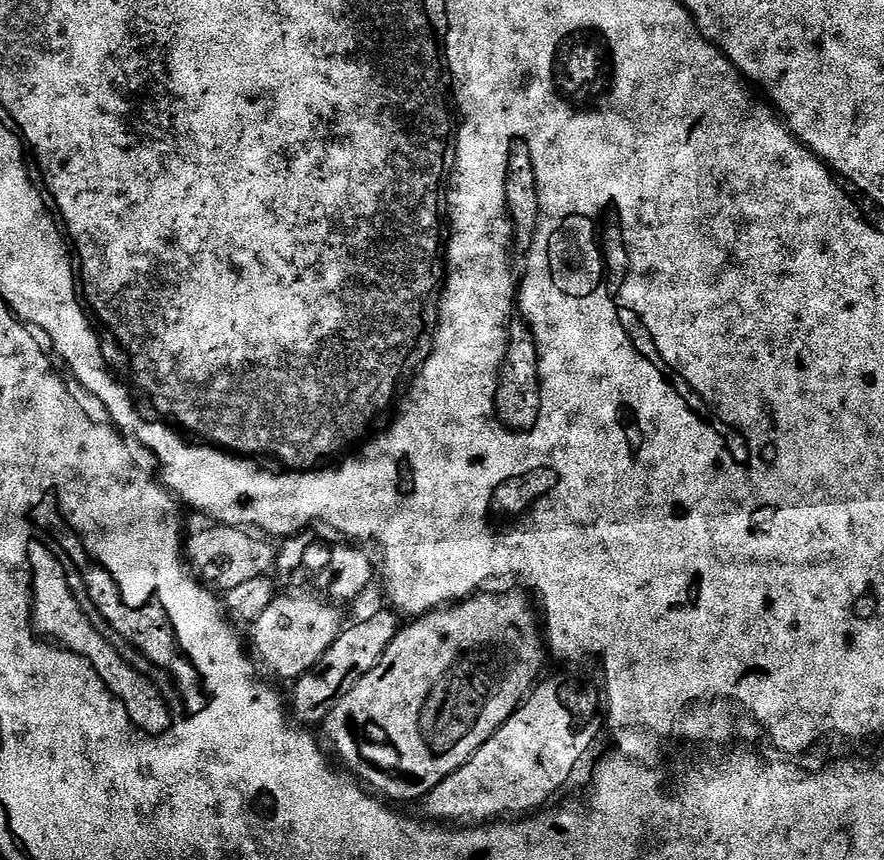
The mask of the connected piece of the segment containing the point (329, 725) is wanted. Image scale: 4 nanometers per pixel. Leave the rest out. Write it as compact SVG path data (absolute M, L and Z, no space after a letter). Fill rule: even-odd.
M484 590L479 594L473 594L466 600L453 602L443 608L436 609L435 612L428 613L426 616L405 623L397 632L394 642L390 642L390 646L386 646L386 654L382 654L382 658L374 666L374 670L367 672L336 703L334 710L330 710L330 714L324 719L322 731L328 735L333 750L340 755L341 761L339 760L339 763L349 773L355 774L365 785L371 786L381 797L387 798L389 801L416 799L419 801L428 792L434 790L448 775L454 774L516 713L517 708L524 703L524 697L536 687L541 679L542 673L540 671L544 668L544 652L546 656L546 632L542 627L542 620L537 609L535 607L532 607L533 609L524 608L525 593L523 591L520 591L521 593L488 591Z

